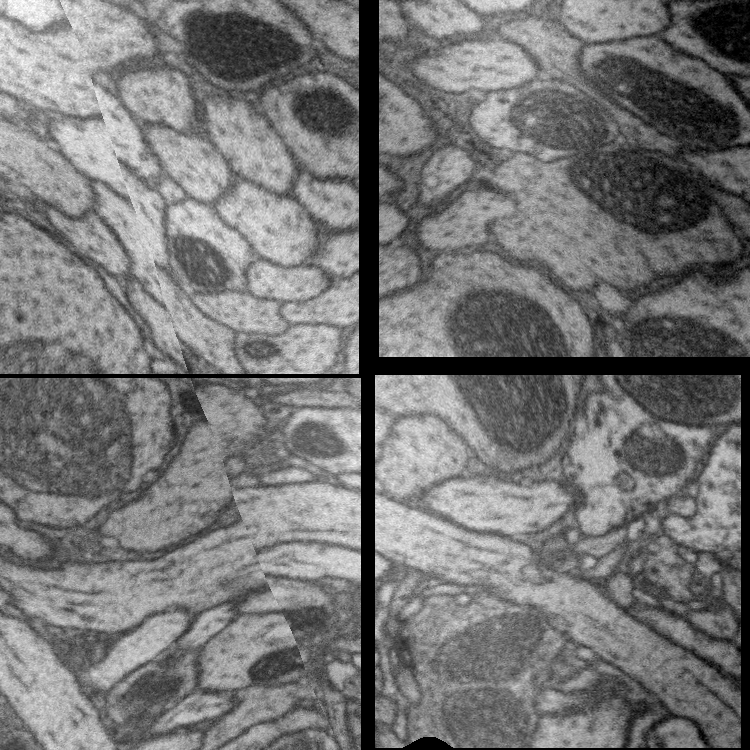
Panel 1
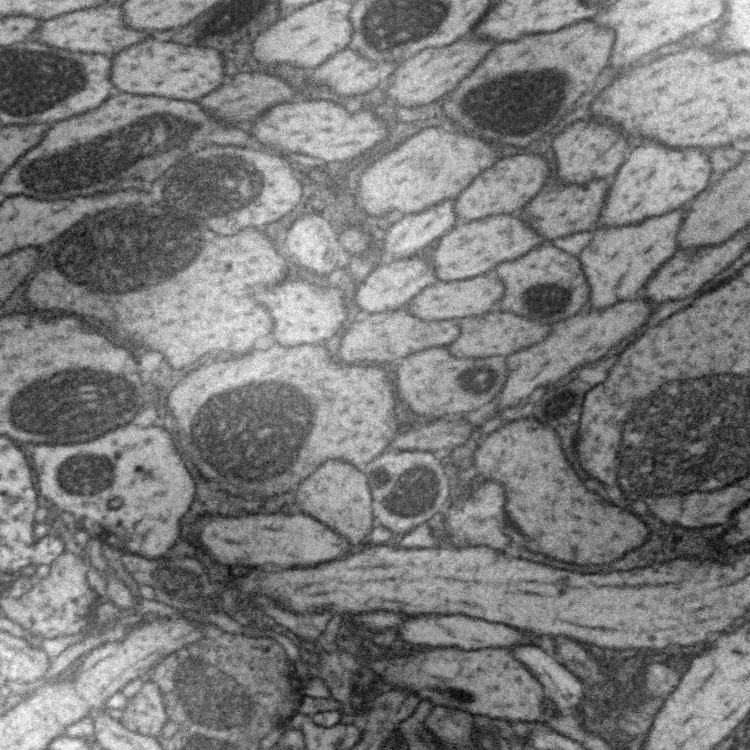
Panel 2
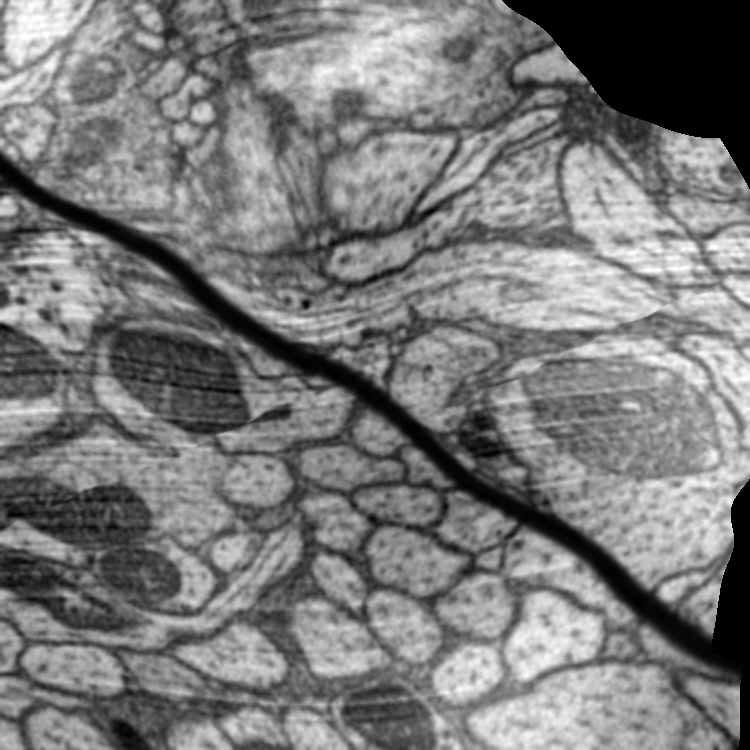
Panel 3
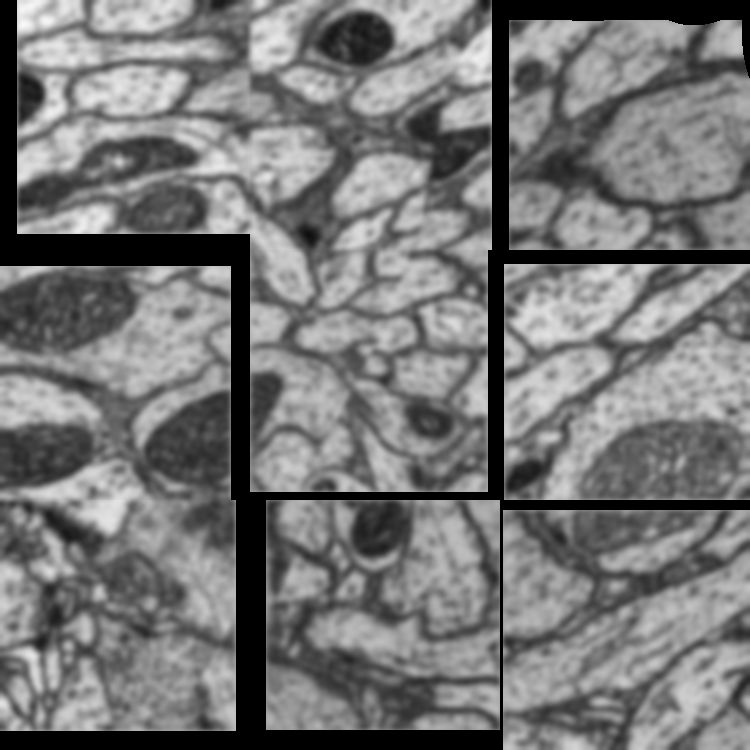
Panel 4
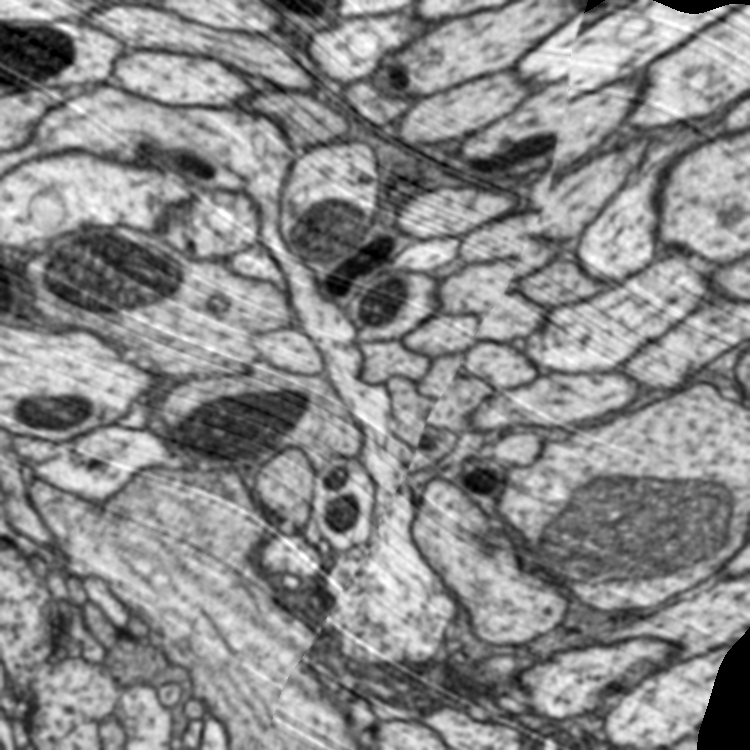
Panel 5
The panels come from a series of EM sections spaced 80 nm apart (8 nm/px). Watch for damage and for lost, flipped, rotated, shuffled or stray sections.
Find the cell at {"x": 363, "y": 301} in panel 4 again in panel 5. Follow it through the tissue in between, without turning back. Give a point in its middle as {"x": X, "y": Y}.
{"x": 438, "y": 336}

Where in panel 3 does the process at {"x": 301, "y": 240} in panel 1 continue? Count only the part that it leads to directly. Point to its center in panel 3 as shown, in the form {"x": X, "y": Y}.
{"x": 399, "y": 556}

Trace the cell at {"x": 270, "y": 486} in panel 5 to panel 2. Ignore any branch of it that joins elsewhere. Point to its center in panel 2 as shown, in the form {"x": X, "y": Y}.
{"x": 337, "y": 493}

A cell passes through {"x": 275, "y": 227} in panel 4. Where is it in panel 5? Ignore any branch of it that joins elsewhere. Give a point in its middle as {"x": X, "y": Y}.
{"x": 396, "y": 603}

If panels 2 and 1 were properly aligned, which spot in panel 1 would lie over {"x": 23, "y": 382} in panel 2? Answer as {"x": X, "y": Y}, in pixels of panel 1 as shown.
{"x": 731, "y": 341}

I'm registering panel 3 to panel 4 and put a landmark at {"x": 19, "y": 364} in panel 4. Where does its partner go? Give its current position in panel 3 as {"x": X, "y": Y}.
{"x": 4, "y": 464}

